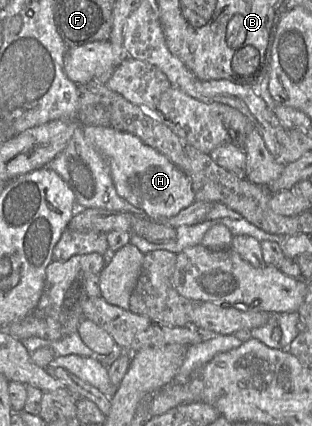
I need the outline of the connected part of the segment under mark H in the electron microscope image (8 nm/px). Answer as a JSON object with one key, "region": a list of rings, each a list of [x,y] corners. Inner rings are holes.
{"region":[[[94,125],[84,126],[83,133],[91,146],[106,159],[117,194],[145,211],[148,218],[170,218],[195,201],[189,177],[137,136],[112,127]]]}

